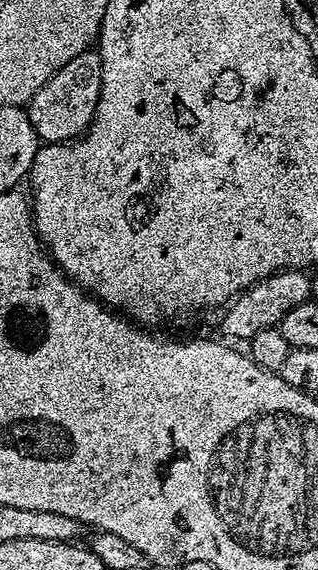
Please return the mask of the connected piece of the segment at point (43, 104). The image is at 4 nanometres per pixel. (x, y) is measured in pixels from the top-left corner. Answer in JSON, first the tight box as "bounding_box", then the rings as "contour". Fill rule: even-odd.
{"bounding_box":[25,50,101,145],"contour":[[[95,50],[85,51],[60,69],[27,103],[25,111],[38,139],[46,145],[58,145],[80,137],[93,122],[101,92],[101,58]]]}

